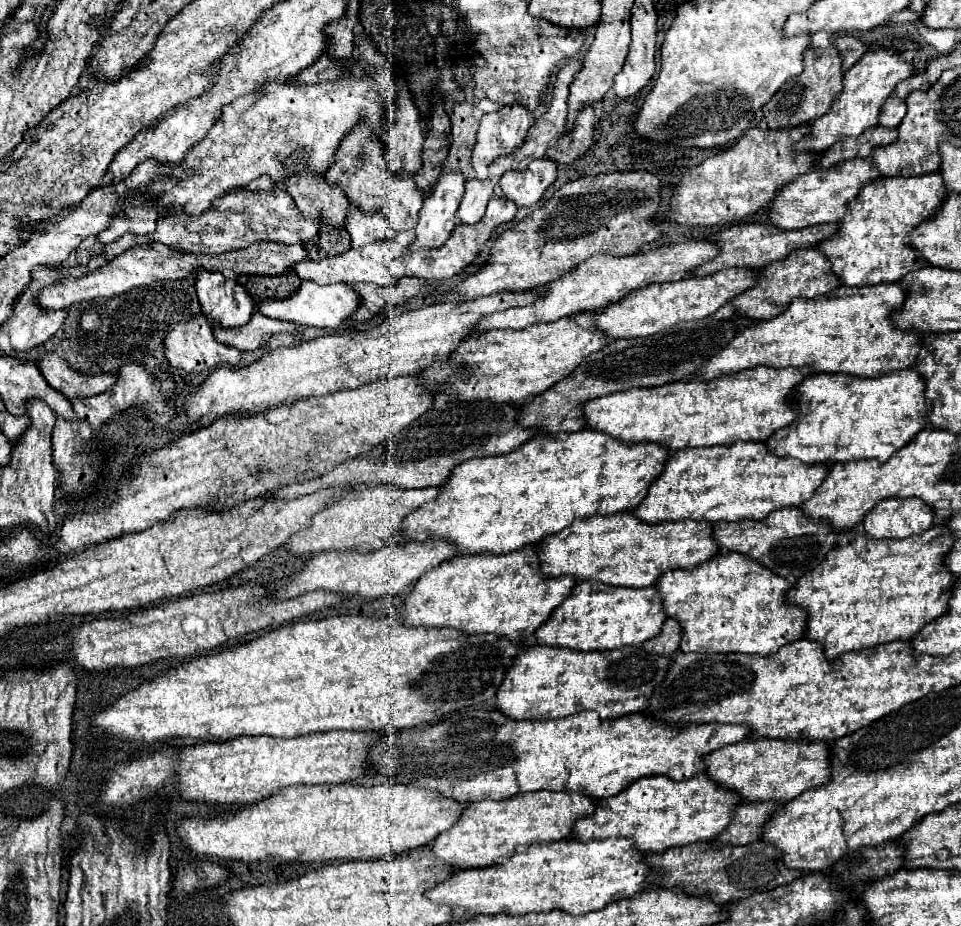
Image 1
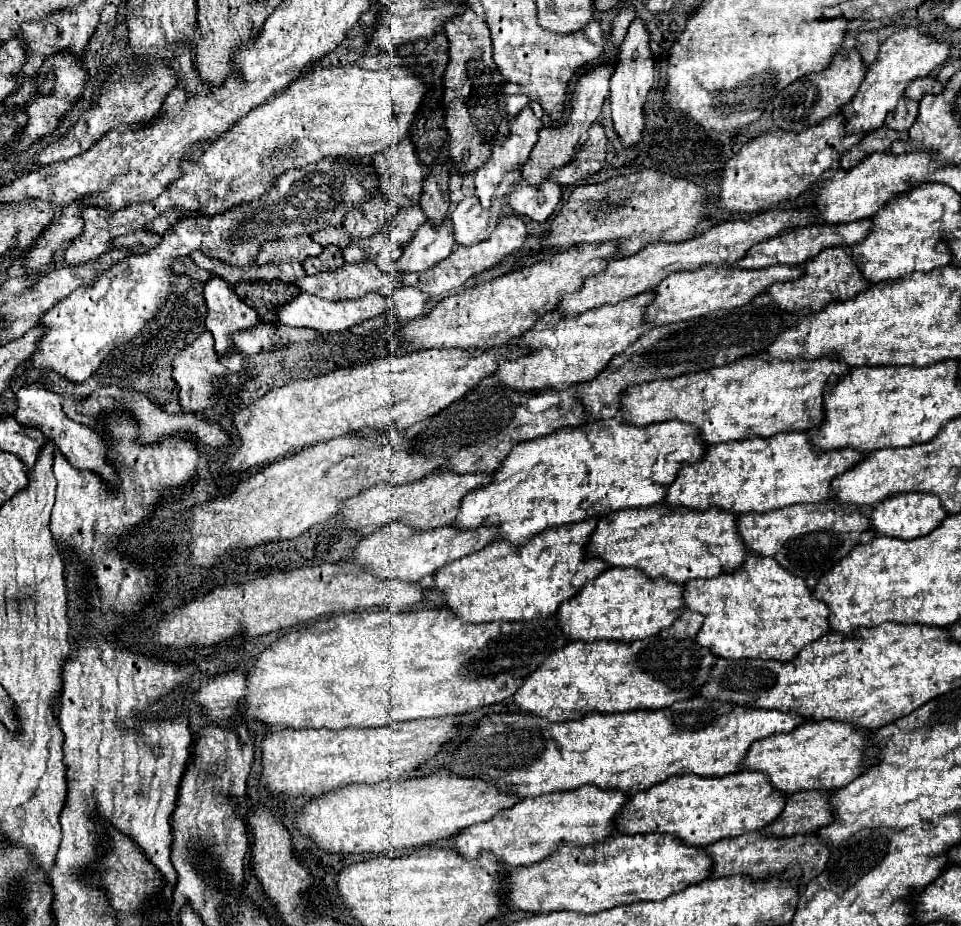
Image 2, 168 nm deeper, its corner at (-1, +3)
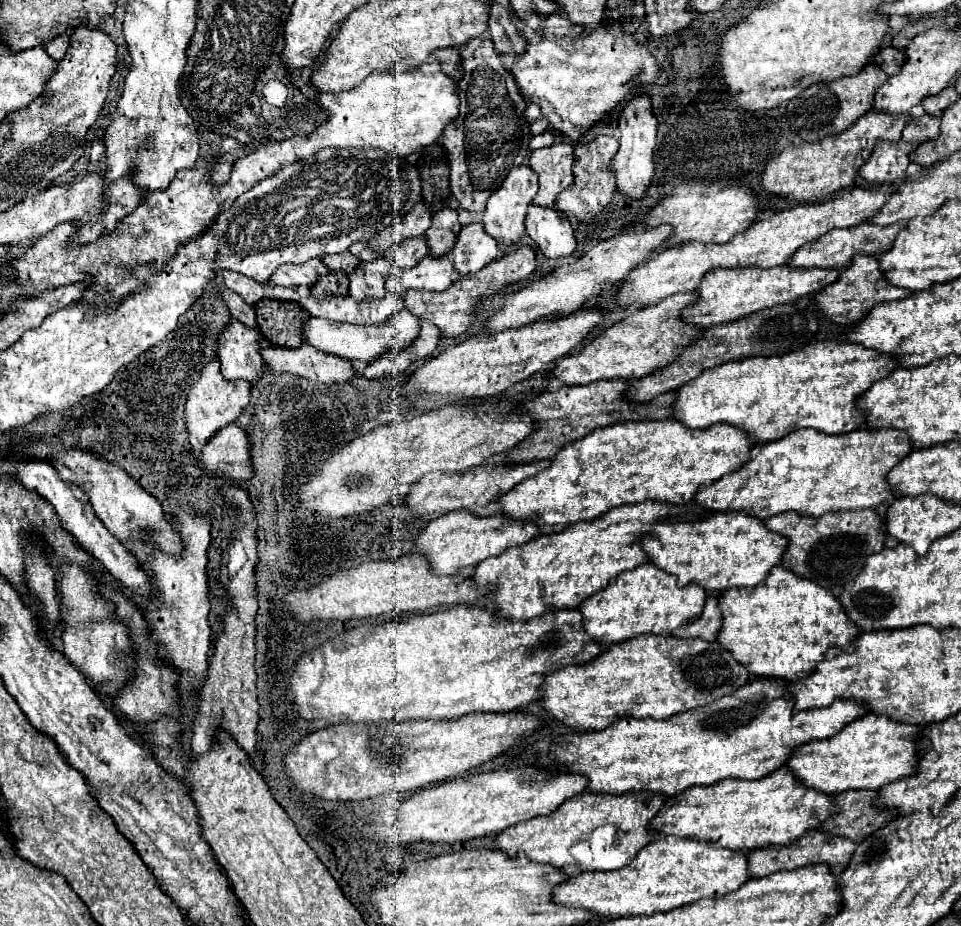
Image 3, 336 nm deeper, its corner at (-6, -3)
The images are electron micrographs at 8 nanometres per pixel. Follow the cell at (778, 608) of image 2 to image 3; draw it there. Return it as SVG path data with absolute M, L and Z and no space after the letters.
M781 564L771 568L765 582L755 588L725 590L719 600L719 606L723 612L723 626L721 626L717 640L753 676L769 676L769 678L781 678L787 682L797 682L799 678L805 678L807 674L815 672L815 666L825 658L825 652L831 646L843 648L843 646L847 646L847 642L851 644L861 634L859 626L855 626L847 618L841 602L833 596L831 590L817 586L815 582L811 582L803 576L797 576L795 572L791 572L789 568L785 568Z

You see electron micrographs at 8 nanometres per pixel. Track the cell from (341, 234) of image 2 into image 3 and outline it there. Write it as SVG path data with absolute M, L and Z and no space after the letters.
M349 252L325 256L323 262L331 272L345 272L345 274L351 274L351 270L355 270L355 266L359 266L359 260Z

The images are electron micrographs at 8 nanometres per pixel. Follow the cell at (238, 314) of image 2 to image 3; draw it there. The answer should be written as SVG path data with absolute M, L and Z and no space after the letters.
M231 320L219 338L219 362L221 374L227 380L247 380L251 386L263 376L265 360L259 354L265 338L257 328L247 328L241 322Z

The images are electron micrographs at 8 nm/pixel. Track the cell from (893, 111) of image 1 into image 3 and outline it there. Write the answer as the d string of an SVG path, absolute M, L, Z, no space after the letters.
M929 114L913 118L903 130L903 140L921 144L921 142L927 142L931 138L937 138L939 136L939 124L941 124L941 120L929 116Z

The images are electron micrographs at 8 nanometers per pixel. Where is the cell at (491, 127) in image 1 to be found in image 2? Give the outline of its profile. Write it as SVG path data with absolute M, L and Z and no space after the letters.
M526 106L522 112L518 112L508 124L510 124L510 134L508 134L506 138L502 138L502 140L496 138L496 140L492 142L492 156L490 156L490 160L476 170L476 194L478 194L480 204L482 204L484 208L490 208L490 204L492 204L492 194L494 194L496 186L500 184L502 176L504 176L508 170L526 164L526 160L528 160L528 156L530 156L530 150L532 150L534 144L538 142L538 132L540 132L540 128L542 128L542 122L534 116L534 112L532 112L530 106Z

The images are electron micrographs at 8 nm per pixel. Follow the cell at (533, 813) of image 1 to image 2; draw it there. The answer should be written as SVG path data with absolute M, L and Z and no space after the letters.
M580 786L570 792L550 792L536 798L524 798L512 808L498 812L492 820L474 824L456 834L454 846L466 860L478 858L480 852L492 852L506 868L530 866L550 856L560 840L578 844L596 844L614 832L614 818L626 802L624 792L602 790L598 786Z

